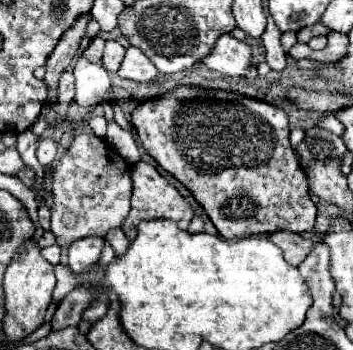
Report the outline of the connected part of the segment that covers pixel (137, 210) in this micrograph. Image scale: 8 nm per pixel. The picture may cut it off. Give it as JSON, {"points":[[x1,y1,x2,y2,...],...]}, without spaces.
{"points":[[139,162,133,166,133,196,131,196,131,212,123,224,123,232,127,234,129,240,135,238,135,230,137,224,141,220,151,220,151,218,171,218,179,224,179,228,187,230,187,226,193,220,193,206,185,200,185,196,173,186,169,184,157,170,155,166,147,164,147,162]]}

